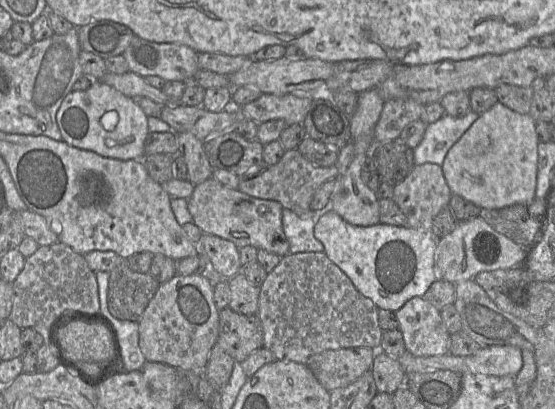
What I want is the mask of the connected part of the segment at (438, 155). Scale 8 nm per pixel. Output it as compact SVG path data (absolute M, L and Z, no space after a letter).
M470 110L462 117L445 114L427 125L420 144L414 150L415 165L433 163L442 166L449 149L478 119L479 114Z

